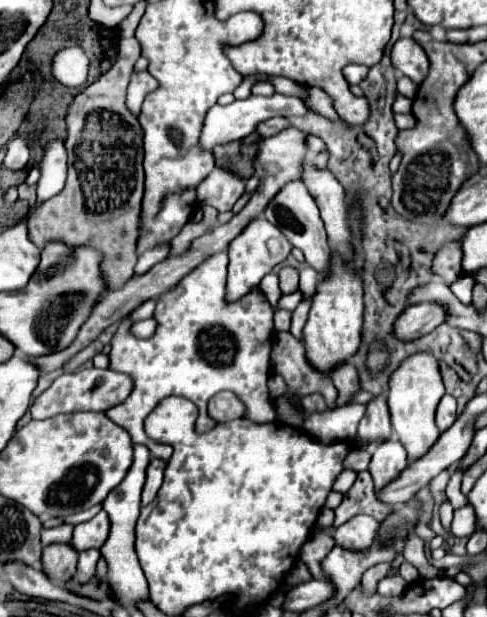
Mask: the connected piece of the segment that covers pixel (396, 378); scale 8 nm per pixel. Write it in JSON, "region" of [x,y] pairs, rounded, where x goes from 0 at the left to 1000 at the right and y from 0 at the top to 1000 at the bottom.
{"region":[[[844,574],[844,580],[832,580],[803,606],[795,639],[803,687],[840,736],[840,749],[869,739],[901,710],[901,694],[893,690],[893,661],[910,639],[914,626],[901,606],[901,587],[893,587],[893,574]]]}

